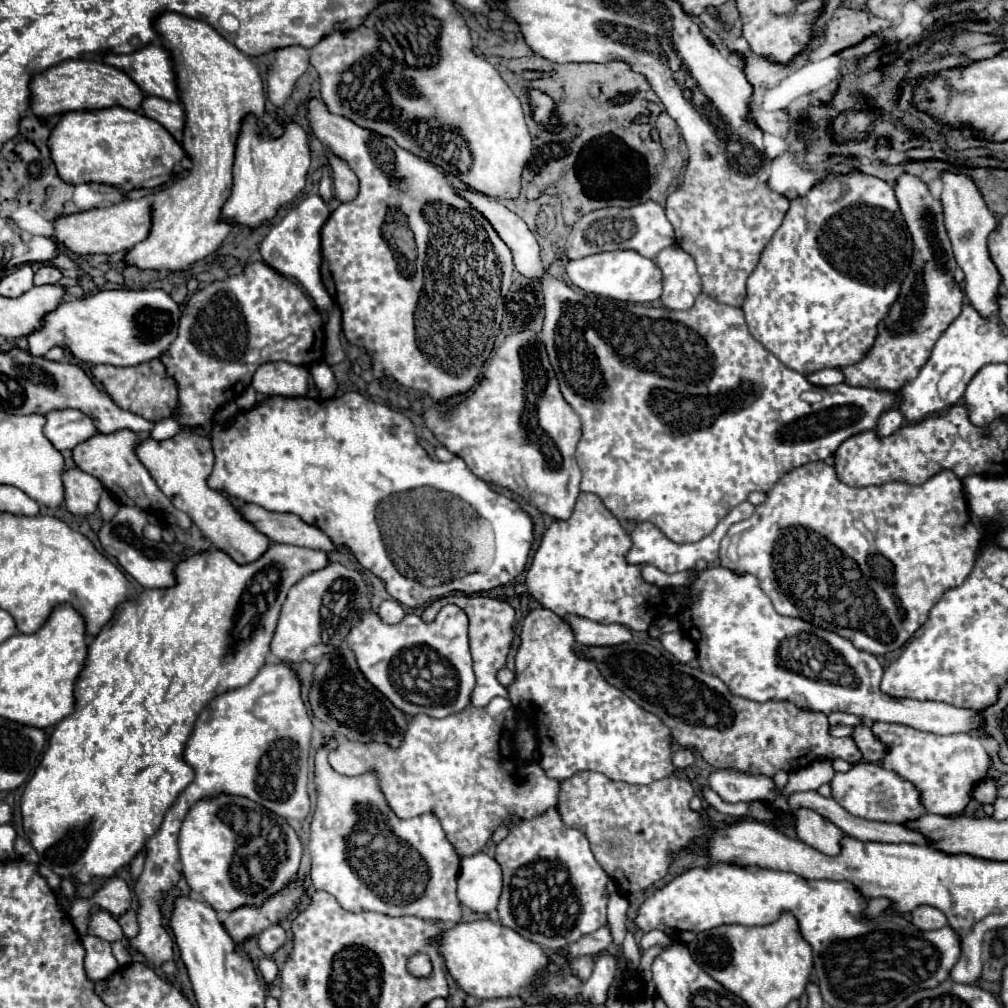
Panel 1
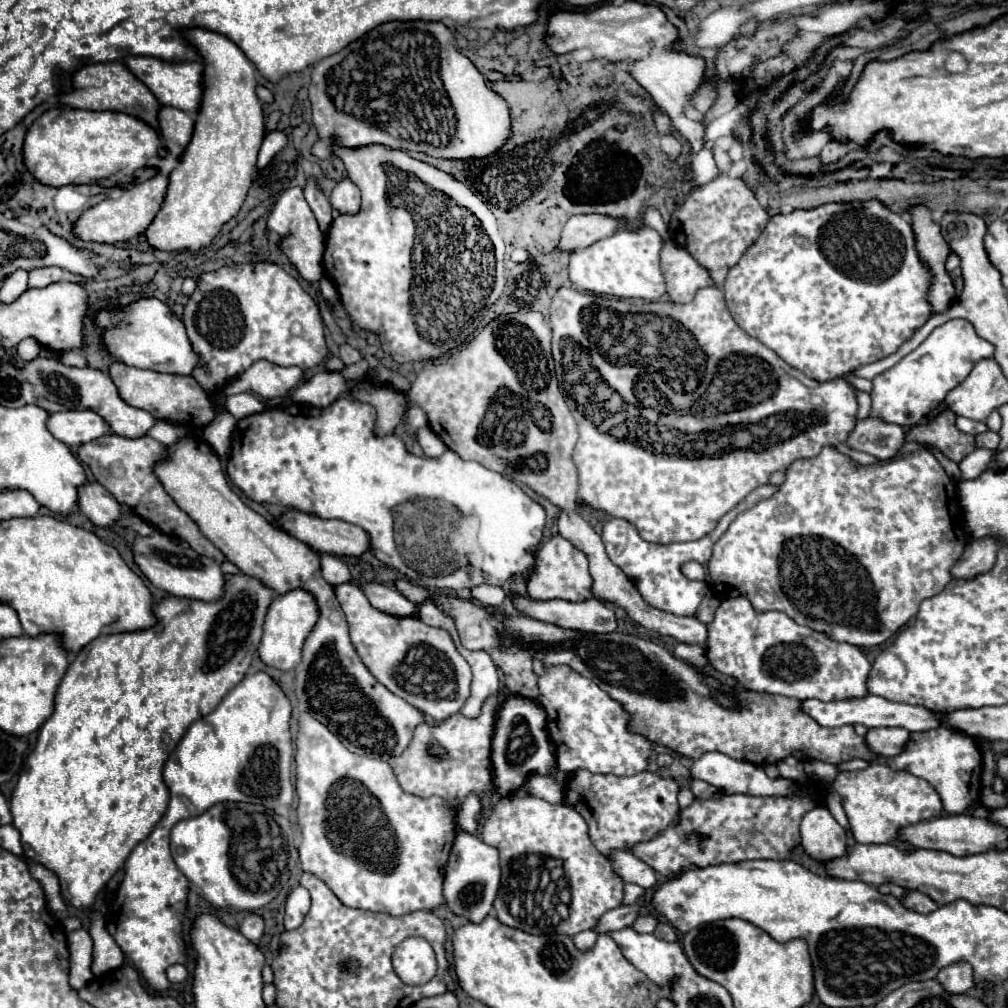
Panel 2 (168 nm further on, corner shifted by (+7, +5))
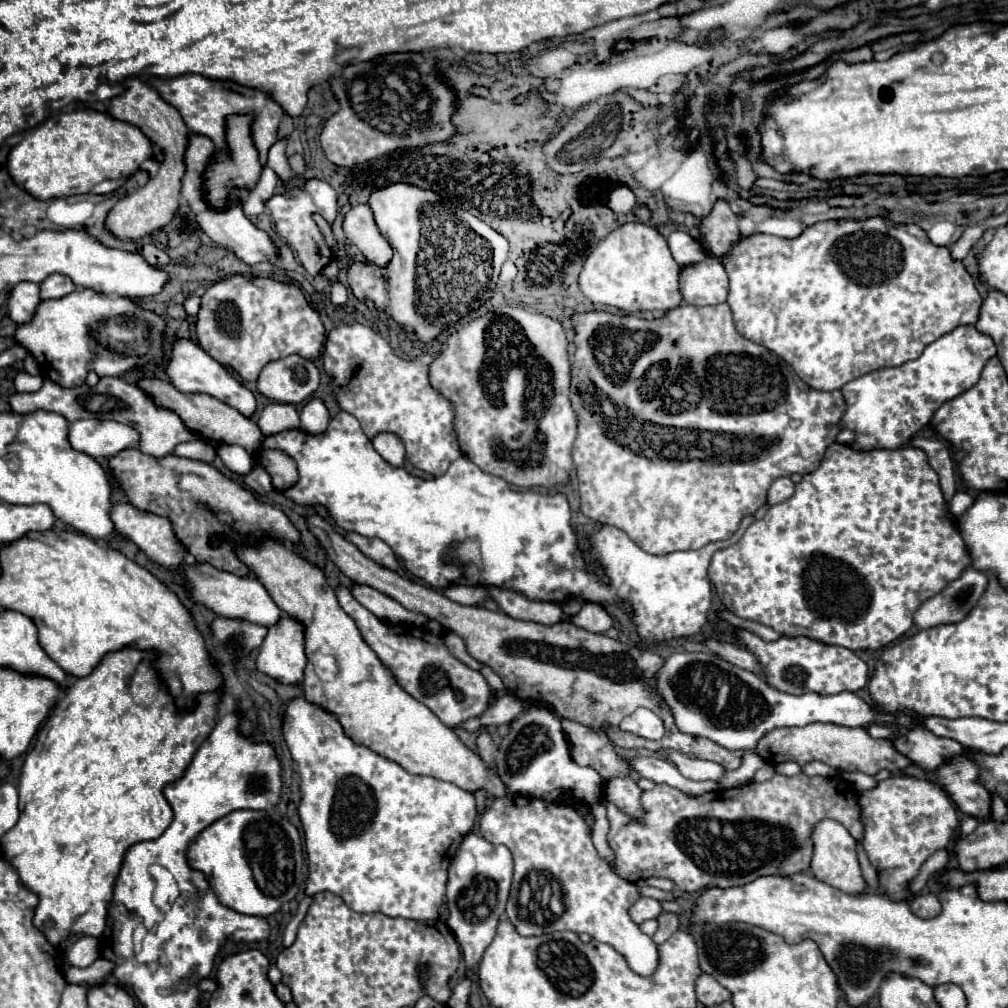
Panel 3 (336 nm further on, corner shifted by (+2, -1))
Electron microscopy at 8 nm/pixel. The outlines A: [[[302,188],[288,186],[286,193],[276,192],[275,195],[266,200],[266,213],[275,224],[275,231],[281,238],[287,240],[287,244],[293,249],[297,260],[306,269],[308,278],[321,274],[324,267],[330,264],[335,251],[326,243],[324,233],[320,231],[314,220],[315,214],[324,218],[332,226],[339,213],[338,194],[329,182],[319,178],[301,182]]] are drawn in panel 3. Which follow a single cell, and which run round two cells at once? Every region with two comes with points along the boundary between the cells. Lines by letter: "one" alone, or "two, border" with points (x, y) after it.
A: one

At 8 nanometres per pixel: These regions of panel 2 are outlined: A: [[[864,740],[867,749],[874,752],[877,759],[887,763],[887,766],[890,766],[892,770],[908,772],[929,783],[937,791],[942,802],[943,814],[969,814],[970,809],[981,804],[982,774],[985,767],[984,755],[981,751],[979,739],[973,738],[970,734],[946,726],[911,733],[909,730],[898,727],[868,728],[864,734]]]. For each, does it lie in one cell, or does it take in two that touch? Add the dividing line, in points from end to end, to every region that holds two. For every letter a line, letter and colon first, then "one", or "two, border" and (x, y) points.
A: two, border (910, 733), (902, 750), (894, 755), (887, 756), (882, 761)

